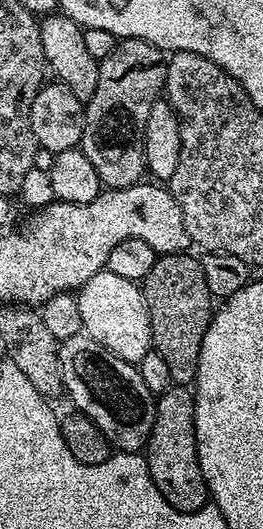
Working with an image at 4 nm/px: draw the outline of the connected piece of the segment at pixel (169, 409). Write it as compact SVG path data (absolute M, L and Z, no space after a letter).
M174 386L156 397L157 409L155 422L149 435L149 443L143 449L143 455L151 478L167 498L171 506L180 512L194 512L210 503L209 487L203 478L199 466L199 454L195 442L195 398L193 392L185 386Z

